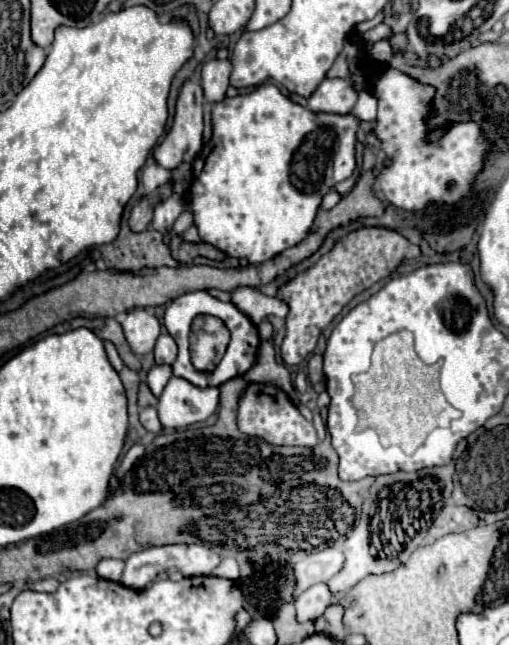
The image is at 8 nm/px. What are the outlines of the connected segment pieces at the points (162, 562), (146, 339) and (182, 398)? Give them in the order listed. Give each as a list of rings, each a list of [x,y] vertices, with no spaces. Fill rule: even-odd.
[[[171,544],[171,546],[161,546],[161,548],[147,548],[147,550],[131,554],[125,560],[125,572],[123,572],[121,584],[125,584],[127,588],[139,590],[139,588],[145,588],[147,584],[151,584],[159,572],[171,570],[171,568],[181,570],[181,574],[185,578],[209,576],[221,564],[221,560],[223,560],[221,554],[217,554],[213,548],[203,546],[203,544]]]
[[[145,308],[129,310],[125,314],[121,326],[123,326],[123,332],[125,332],[129,348],[137,356],[143,356],[143,354],[153,350],[155,340],[157,340],[159,330],[161,330],[159,320],[149,310],[145,310]]]
[[[173,376],[159,396],[159,422],[163,428],[183,428],[207,420],[219,406],[217,388],[199,388]]]

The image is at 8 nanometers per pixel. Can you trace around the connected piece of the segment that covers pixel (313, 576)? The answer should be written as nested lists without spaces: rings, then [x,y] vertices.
[[[325,548],[321,552],[313,552],[307,558],[295,564],[295,596],[317,582],[327,582],[343,568],[343,554],[337,548]]]

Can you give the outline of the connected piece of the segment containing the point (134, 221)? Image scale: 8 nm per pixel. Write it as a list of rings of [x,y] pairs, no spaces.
[[[143,198],[141,202],[137,202],[129,214],[129,228],[133,232],[143,232],[153,218],[153,204],[149,198]]]

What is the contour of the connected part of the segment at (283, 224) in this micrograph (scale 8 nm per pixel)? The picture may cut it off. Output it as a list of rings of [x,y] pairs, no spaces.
[[[259,86],[257,90],[249,92],[249,94],[239,94],[235,98],[225,98],[223,102],[215,102],[211,108],[211,122],[213,122],[213,136],[211,140],[203,146],[203,150],[199,152],[199,156],[193,162],[193,184],[191,184],[191,192],[189,192],[189,202],[187,202],[187,210],[193,214],[193,224],[199,230],[201,242],[211,244],[215,248],[219,248],[221,252],[225,252],[227,256],[233,258],[247,258],[249,264],[261,264],[265,260],[271,260],[273,256],[281,254],[283,250],[299,244],[307,234],[309,228],[315,220],[315,214],[319,210],[321,198],[341,180],[349,178],[355,170],[355,134],[357,134],[357,126],[359,120],[351,114],[339,116],[339,114],[323,114],[323,112],[311,112],[295,102],[291,102],[287,96],[283,96],[279,92],[279,88],[275,86]]]

